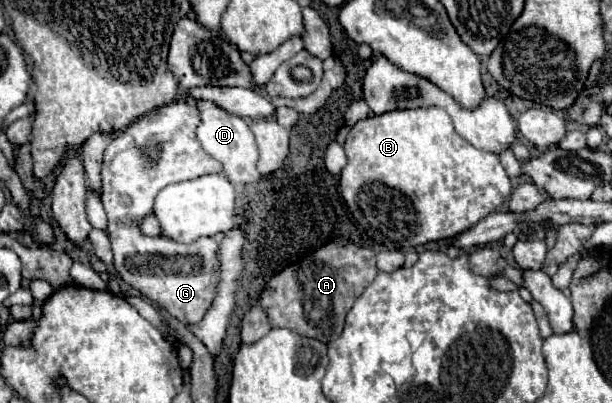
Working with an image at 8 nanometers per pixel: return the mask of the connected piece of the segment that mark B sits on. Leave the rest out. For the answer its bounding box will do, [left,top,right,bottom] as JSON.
[341,106,511,250]

